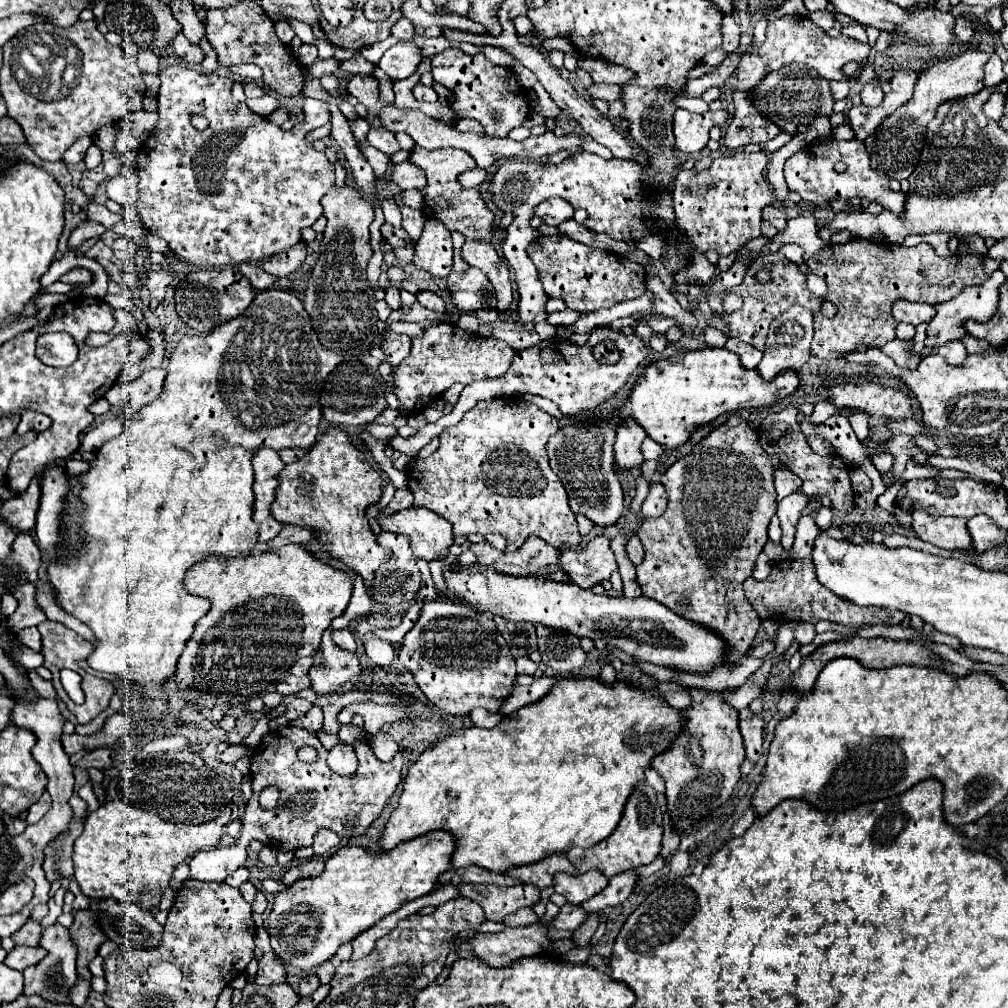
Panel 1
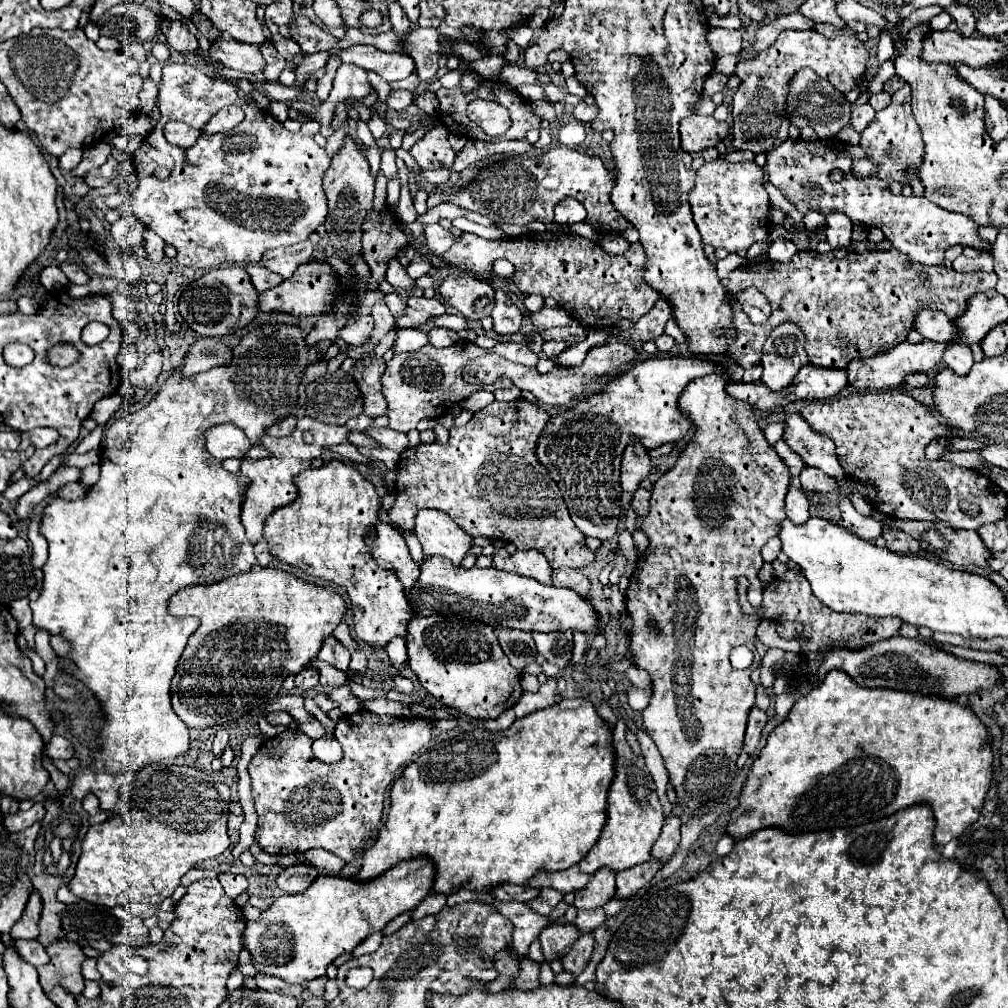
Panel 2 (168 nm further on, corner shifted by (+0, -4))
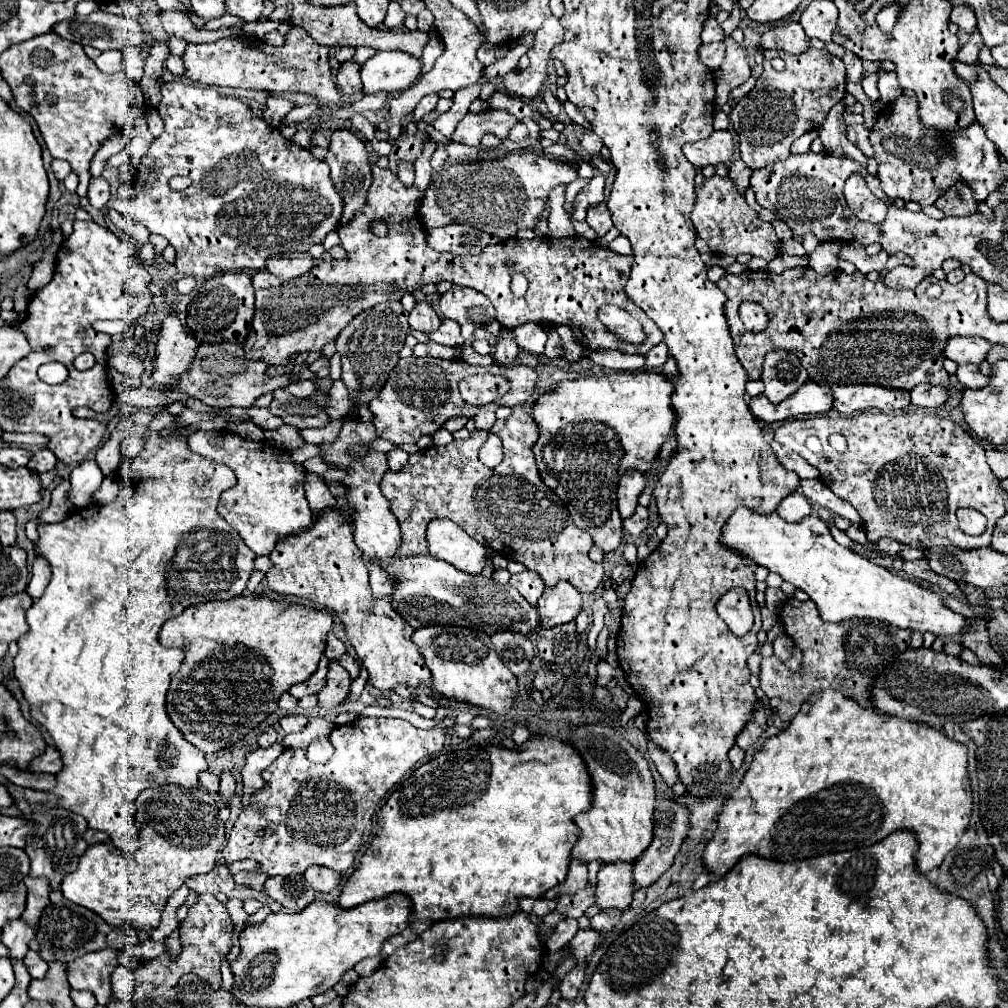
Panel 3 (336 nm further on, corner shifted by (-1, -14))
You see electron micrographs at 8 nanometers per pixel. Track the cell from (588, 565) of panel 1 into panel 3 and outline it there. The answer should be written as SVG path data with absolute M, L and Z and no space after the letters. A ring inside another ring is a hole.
M561 580L555 586L545 588L543 596L537 602L537 610L541 610L541 616L545 616L545 628L553 628L557 624L575 620L581 612L581 606L581 592L567 580Z

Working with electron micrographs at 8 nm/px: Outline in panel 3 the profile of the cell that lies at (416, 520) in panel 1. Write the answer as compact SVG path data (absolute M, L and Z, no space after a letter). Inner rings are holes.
M431 520L427 526L427 544L429 556L445 560L461 572L479 574L485 568L487 548L451 520Z

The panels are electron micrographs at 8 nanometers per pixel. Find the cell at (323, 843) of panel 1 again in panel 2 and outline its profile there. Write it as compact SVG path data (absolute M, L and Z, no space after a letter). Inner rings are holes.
M314 848L314 850L308 850L304 852L304 858L316 866L316 868L322 868L322 870L328 870L328 872L340 872L342 866L344 866L344 860L340 860L338 856L334 856L332 852L328 850L322 850L322 848Z

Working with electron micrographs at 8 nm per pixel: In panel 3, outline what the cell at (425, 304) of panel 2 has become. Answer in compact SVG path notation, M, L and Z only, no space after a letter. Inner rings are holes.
M421 302L411 310L409 326L419 330L419 332L431 332L431 330L437 330L441 326L441 318L431 304Z

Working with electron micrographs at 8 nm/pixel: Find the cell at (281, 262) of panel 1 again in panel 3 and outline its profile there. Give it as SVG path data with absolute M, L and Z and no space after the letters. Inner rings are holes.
M307 252L269 258L269 262L267 262L267 270L283 282L289 282L301 274L307 274L311 268L313 268L313 258Z

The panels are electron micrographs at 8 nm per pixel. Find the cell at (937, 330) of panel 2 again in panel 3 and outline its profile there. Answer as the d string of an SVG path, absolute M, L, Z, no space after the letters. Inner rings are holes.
M957 336L949 338L943 346L943 354L957 364L981 364L985 360L987 350L991 348L985 338L977 336Z

